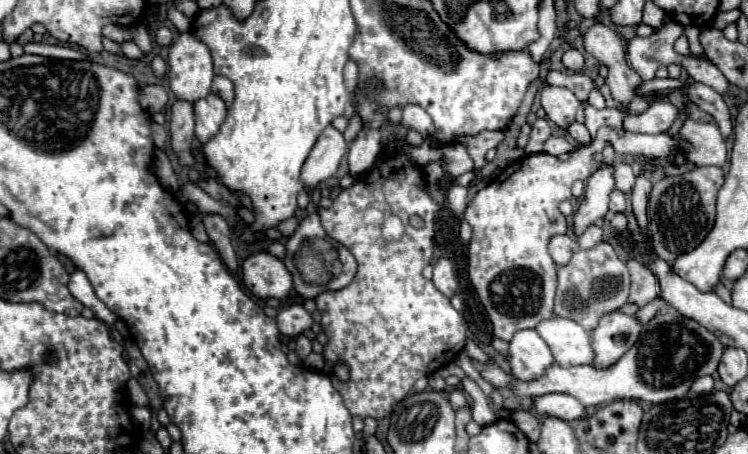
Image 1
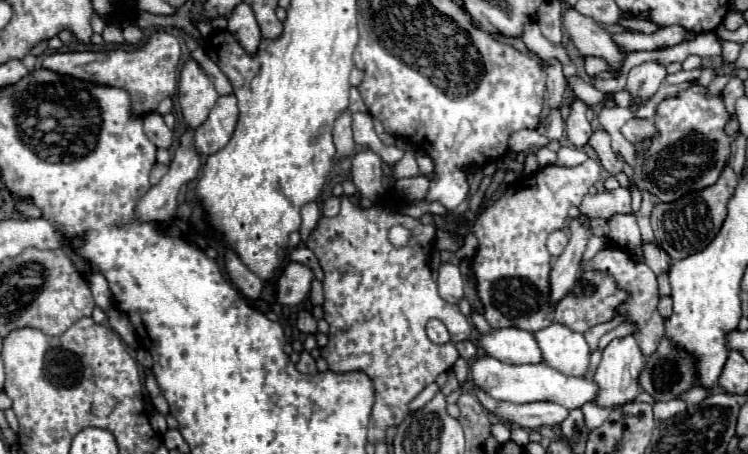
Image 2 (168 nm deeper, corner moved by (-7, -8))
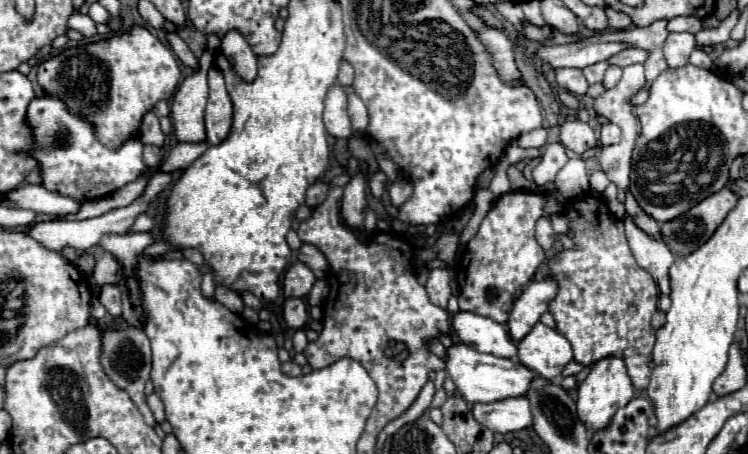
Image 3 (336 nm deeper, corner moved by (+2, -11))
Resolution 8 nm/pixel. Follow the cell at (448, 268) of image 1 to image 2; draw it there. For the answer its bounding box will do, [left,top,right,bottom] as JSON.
[439,264,464,304]

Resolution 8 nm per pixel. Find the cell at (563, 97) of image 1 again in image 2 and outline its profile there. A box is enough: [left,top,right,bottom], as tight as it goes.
[565,100,593,148]

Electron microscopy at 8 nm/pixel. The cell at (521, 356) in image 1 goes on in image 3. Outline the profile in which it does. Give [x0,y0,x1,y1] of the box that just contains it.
[452,311,516,357]

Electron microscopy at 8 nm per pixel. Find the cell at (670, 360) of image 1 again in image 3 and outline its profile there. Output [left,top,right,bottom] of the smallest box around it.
[446,343,536,403]

